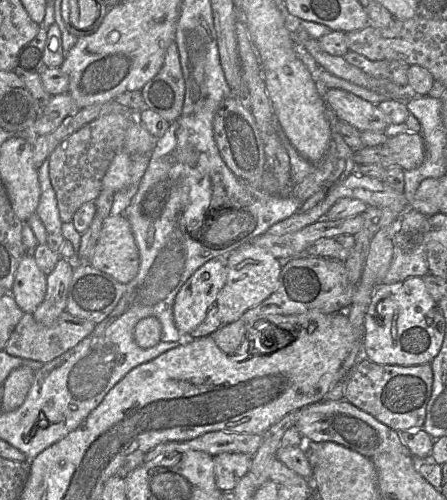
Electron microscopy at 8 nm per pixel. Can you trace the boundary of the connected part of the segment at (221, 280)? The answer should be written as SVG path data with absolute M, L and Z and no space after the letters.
M225 258L211 259L197 269L177 293L173 316L185 339L203 322L227 278Z

